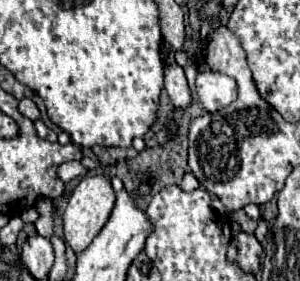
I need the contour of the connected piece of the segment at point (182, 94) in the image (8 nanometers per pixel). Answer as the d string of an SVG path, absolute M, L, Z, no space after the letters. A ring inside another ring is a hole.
M164 44L164 60L166 60L166 78L164 78L164 88L174 104L174 108L190 108L192 106L192 94L184 76L184 70L176 64L174 60L174 50L170 48L170 44Z

